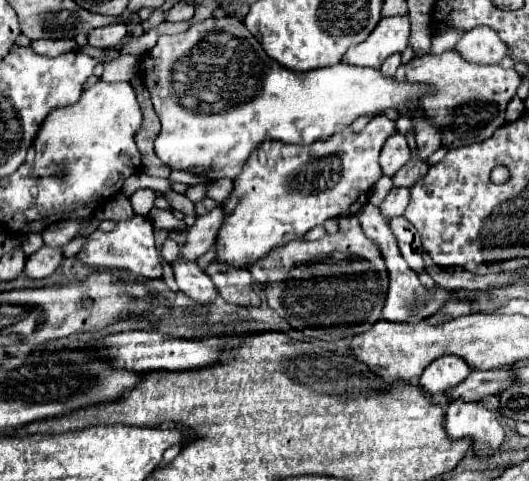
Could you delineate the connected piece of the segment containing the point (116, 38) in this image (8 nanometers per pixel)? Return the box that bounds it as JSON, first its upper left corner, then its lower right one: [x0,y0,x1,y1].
[88,23,128,49]

